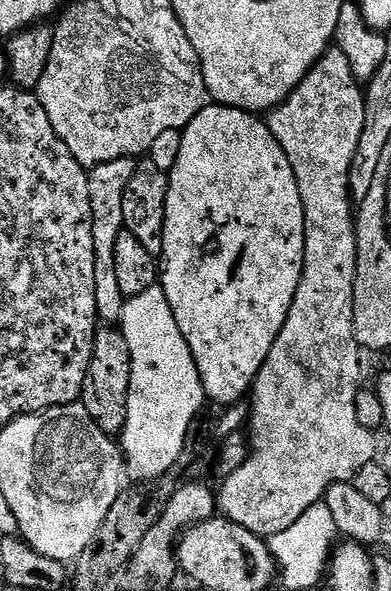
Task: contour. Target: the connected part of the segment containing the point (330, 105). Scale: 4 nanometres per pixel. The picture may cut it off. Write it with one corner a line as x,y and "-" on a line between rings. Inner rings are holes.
336,48
327,50
326,54
310,69
308,76
300,80
300,84
290,93
289,98
281,106
269,111
268,125
272,136
280,144
284,156
288,156
288,164
292,164
292,172
296,176
296,184
300,188
300,196
304,204
304,272
300,276
300,288
296,288
296,300
292,300
292,308
288,312
288,320
284,328
280,328
280,336
276,336
276,344
272,344
272,352
268,352
268,360
254,377
254,385
248,395
248,445
250,455
244,464
221,480
222,487
216,490
216,510
221,517
229,522
240,524
240,528
248,528
248,532
259,536
273,536
283,534
308,508
325,499
328,488
335,482
353,483
356,472
364,468
364,464
374,461
375,435
364,429
356,420
356,396
360,389
358,381
362,378
362,362
358,359
360,347
354,339
354,281
356,280
356,236
354,235
355,213
352,211
348,172
352,168
352,160
356,156
356,144
360,144
360,132
364,132
364,112
366,111
366,95
363,87
351,72
348,58
344,52

